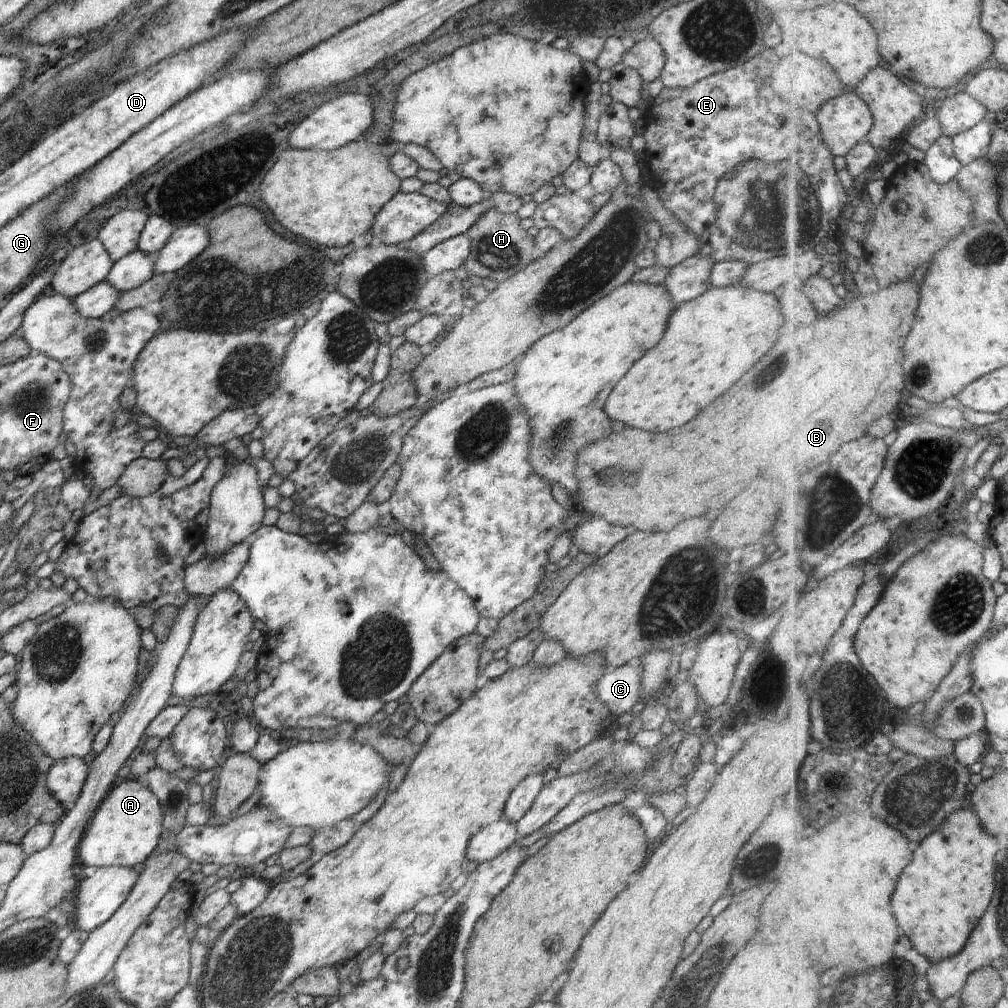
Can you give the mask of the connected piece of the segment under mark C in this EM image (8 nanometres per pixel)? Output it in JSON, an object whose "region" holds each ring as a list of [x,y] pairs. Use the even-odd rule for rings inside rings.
{"region":[[[642,665],[611,668],[595,686],[598,698],[614,717],[633,712],[641,707]]]}

